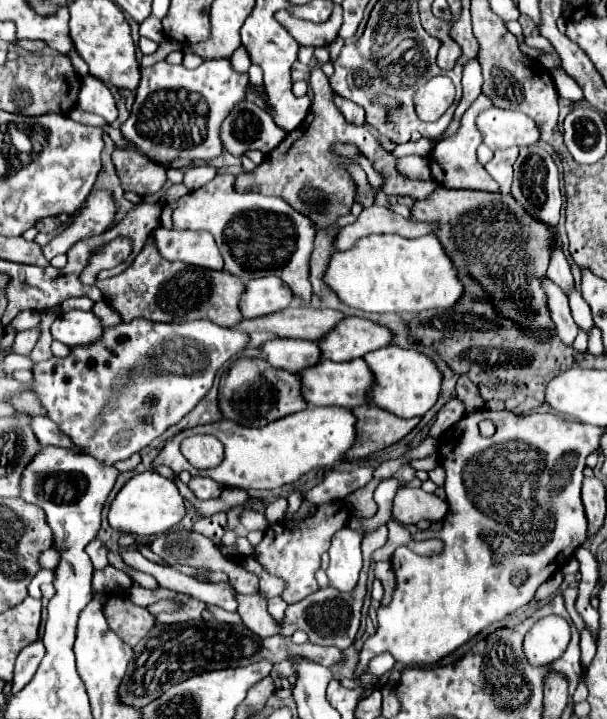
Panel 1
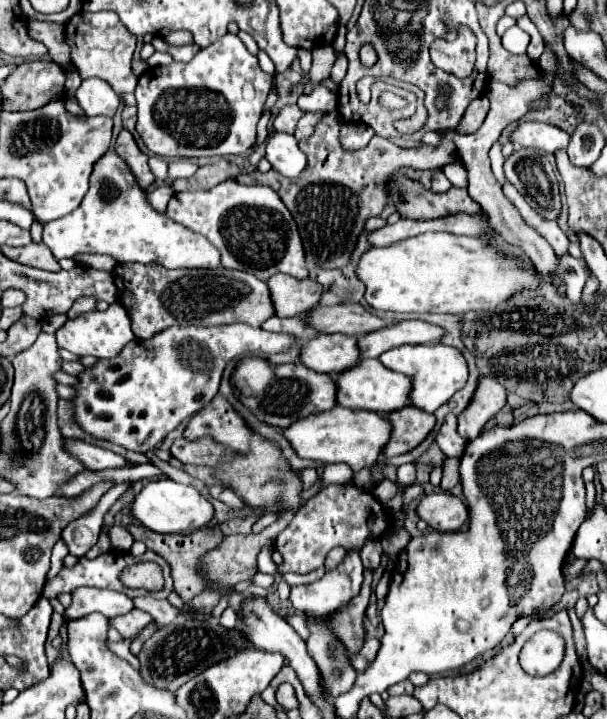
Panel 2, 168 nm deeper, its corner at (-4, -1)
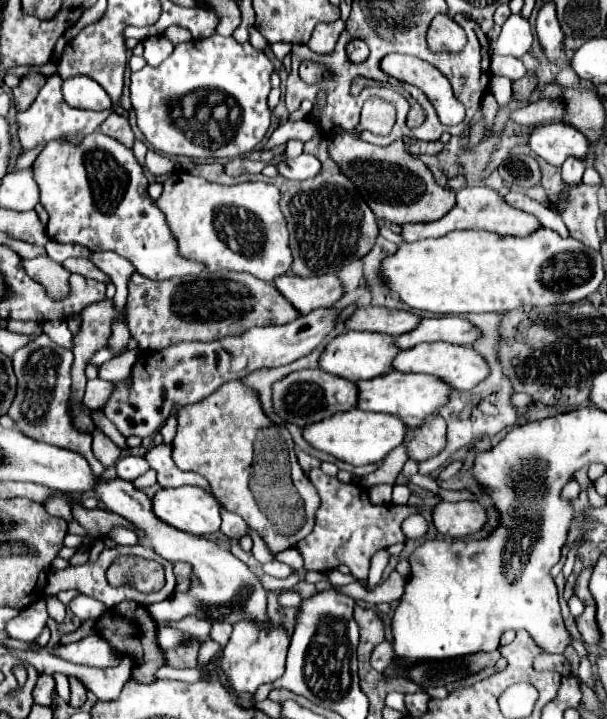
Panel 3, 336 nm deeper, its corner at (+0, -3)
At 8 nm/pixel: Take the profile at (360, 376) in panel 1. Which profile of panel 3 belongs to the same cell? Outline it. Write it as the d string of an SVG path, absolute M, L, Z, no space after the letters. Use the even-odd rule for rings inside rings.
M388 371L388 375L380 375L380 379L368 379L364 383L356 383L360 389L358 395L358 409L364 411L378 411L378 413L390 413L406 423L422 423L426 417L438 413L438 409L448 401L448 395L452 387L442 383L440 379L432 375L422 375L422 373L398 373L398 371Z

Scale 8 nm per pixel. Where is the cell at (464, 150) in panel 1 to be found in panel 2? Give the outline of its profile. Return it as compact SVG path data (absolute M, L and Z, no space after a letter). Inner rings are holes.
M540 71L536 79L524 79L518 81L516 85L506 85L506 83L490 83L488 85L488 99L490 99L490 111L488 117L484 119L482 127L474 133L468 135L460 135L456 131L450 131L450 139L456 145L456 157L466 165L468 169L468 177L470 177L470 185L468 185L468 193L470 197L482 207L482 211L488 215L488 219L496 225L498 235L504 237L504 241L508 241L510 245L516 245L522 249L522 253L536 265L536 269L540 269L540 273L548 273L548 269L552 269L552 265L556 265L556 255L552 251L552 247L548 245L548 241L544 241L544 237L540 237L532 227L524 225L524 219L520 217L518 209L504 197L500 183L494 179L494 173L490 169L490 157L488 151L492 149L492 145L498 141L500 133L504 131L504 127L510 121L520 119L522 115L528 113L528 109L532 107L532 103L540 101L540 97L548 97L548 93L552 91L554 77L552 73Z

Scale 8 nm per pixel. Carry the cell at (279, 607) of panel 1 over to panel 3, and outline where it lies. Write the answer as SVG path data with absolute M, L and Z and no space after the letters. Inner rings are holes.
M270 561L270 563L262 565L262 569L264 569L264 573L268 573L272 577L278 577L278 579L284 579L284 577L292 575L292 569L288 565L280 563L280 561Z

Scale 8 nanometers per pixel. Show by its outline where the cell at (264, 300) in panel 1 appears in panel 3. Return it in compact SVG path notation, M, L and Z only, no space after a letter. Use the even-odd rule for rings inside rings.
M280 275L274 279L276 289L296 307L300 315L308 315L314 309L334 305L344 293L336 275L320 275L320 277L296 277L296 275Z

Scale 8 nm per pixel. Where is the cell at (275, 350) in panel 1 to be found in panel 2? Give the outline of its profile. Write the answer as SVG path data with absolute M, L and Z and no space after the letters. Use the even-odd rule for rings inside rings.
M318 335L302 347L302 363L320 373L338 375L360 363L358 339L350 335Z

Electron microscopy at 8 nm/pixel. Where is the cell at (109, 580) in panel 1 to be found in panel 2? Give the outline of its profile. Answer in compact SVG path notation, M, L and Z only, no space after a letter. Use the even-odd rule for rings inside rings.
M120 551L102 553L102 555L98 555L96 559L86 559L86 557L80 557L80 561L78 561L78 565L76 565L76 567L72 567L72 569L60 569L60 573L58 573L54 579L50 579L50 581L46 583L42 597L54 599L54 597L56 597L56 595L60 595L60 593L72 593L72 591L74 591L74 589L78 589L78 587L112 589L112 591L126 593L130 599L140 597L140 595L154 595L156 599L166 599L166 597L174 591L174 587L172 587L172 577L170 577L170 567L168 567L166 559L164 559L164 557L160 557L160 555L158 555L158 553L154 553L154 551L146 551L146 553L144 553L144 555L140 555L140 557L134 557L132 553L120 553ZM136 561L154 561L154 563L158 563L158 565L162 567L162 571L164 571L164 581L166 581L166 585L164 585L164 589L162 589L162 591L152 593L152 591L146 591L146 589L128 589L128 587L124 587L124 585L120 583L120 579L118 579L120 571L122 571L124 567L128 567L128 565L136 563Z

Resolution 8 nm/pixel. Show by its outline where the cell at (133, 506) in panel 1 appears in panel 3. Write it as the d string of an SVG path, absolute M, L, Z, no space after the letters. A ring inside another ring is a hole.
M184 485L156 491L152 511L160 521L192 535L210 535L220 529L220 503L198 487Z

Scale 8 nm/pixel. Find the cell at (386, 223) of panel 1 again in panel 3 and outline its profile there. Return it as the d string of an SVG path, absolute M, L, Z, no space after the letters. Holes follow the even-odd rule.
M464 187L464 189L460 189L456 193L456 207L448 215L444 215L442 219L432 221L432 223L406 223L406 225L402 225L400 235L402 235L402 239L406 243L420 241L420 239L426 239L426 237L442 237L442 235L446 235L450 231L466 231L466 229L472 229L472 231L498 231L500 235L524 237L524 235L530 235L532 231L536 231L538 227L540 227L540 221L534 215L510 207L496 191L492 191L488 187L478 187L478 189Z

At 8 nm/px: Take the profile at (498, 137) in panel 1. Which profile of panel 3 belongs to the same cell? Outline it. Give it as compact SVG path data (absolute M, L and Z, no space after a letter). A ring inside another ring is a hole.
M560 121L532 127L528 145L536 155L540 155L542 159L556 167L560 167L570 155L586 157L588 153L586 137L578 129Z

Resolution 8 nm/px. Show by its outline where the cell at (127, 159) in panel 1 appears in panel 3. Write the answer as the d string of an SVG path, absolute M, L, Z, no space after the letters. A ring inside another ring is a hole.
M112 113L102 125L100 125L100 131L116 141L120 141L122 145L126 145L128 149L132 149L134 145L134 133L130 129L130 123L124 115L120 113Z

